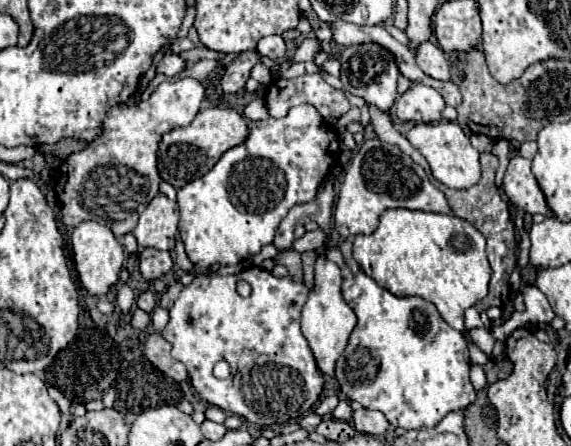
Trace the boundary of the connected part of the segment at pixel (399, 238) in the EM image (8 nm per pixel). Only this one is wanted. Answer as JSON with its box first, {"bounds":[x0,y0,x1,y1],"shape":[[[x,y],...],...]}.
{"bounds":[353,209,491,365],"shape":[[[387,209],[381,215],[381,223],[375,233],[355,237],[353,257],[371,279],[393,295],[419,295],[433,303],[441,317],[465,335],[472,365],[484,365],[489,361],[470,341],[469,331],[464,325],[465,309],[477,305],[487,295],[491,279],[491,267],[485,255],[485,237],[471,223],[455,215]]]}

